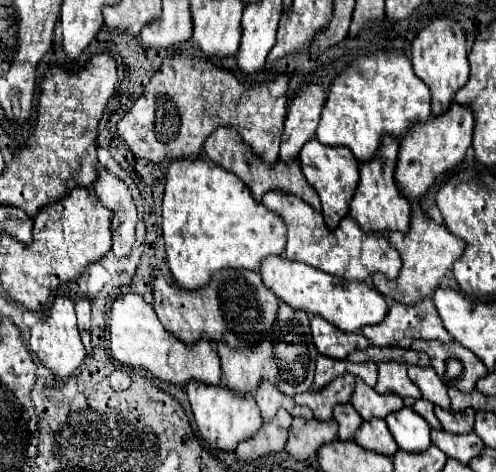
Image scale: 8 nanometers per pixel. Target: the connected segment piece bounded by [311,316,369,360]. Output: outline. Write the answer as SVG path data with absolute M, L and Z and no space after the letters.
M321 316L311 318L311 336L313 336L315 348L323 356L329 356L335 360L345 360L347 354L351 354L351 350L367 350L369 346L367 338L363 338L361 332L351 332L351 334L341 332Z

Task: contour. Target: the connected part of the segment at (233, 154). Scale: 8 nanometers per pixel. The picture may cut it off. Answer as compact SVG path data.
M221 128L221 130L215 130L215 134L211 134L207 140L205 140L205 154L209 156L209 160L213 160L217 166L233 172L235 176L239 176L243 180L243 184L249 188L249 192L253 194L253 198L257 202L261 202L261 196L265 192L271 192L271 190L277 190L277 192L287 192L287 194L293 194L297 198L301 198L303 202L307 202L313 210L321 212L321 202L319 202L319 196L317 192L307 184L301 168L299 168L299 162L293 162L293 164L283 164L283 162L275 162L275 166L269 166L265 162L261 162L259 158L253 156L251 150L247 150L247 146L241 142L239 134L233 130L233 128Z

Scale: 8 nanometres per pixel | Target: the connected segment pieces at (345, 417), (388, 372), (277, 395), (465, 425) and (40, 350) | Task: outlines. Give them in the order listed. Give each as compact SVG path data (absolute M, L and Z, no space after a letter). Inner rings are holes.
M339 404L339 406L335 406L333 412L335 412L335 420L339 424L339 440L343 440L343 442L353 440L355 432L363 424L357 410L351 404Z
M381 362L379 366L379 380L375 390L379 394L399 394L401 398L411 396L411 398L421 398L419 388L409 380L407 376L407 366L399 362Z
M261 382L259 390L255 390L255 402L257 402L265 422L269 422L277 414L279 408L287 410L291 416L297 416L297 418L303 418L303 420L313 420L313 414L311 414L311 410L307 406L295 404L293 398L285 396L283 392L279 392L269 382Z
M435 408L435 416L439 418L443 430L451 432L451 434L469 434L473 432L473 424L475 424L475 410L467 408L459 414L453 412L445 412L441 408Z
M55 298L51 310L41 316L41 320L31 328L29 346L33 354L41 360L41 364L53 372L55 380L63 382L69 376L77 374L77 370L85 364L85 346L81 342L81 334L77 328L77 316L75 316L75 304L69 298Z

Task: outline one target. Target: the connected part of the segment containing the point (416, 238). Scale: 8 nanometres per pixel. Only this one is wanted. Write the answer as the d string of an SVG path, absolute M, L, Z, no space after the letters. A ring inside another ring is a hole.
M413 204L413 208L415 208L415 214L411 216L411 230L407 234L397 234L397 232L389 234L389 244L399 252L399 256L403 260L401 274L393 282L385 280L383 274L373 274L373 278L371 278L377 292L381 292L385 298L401 302L401 304L415 304L415 302L431 296L439 288L445 274L453 268L453 262L457 258L461 258L461 254L465 252L465 242L461 238L451 234L445 226L439 226L431 218L427 218L421 212L419 204Z

